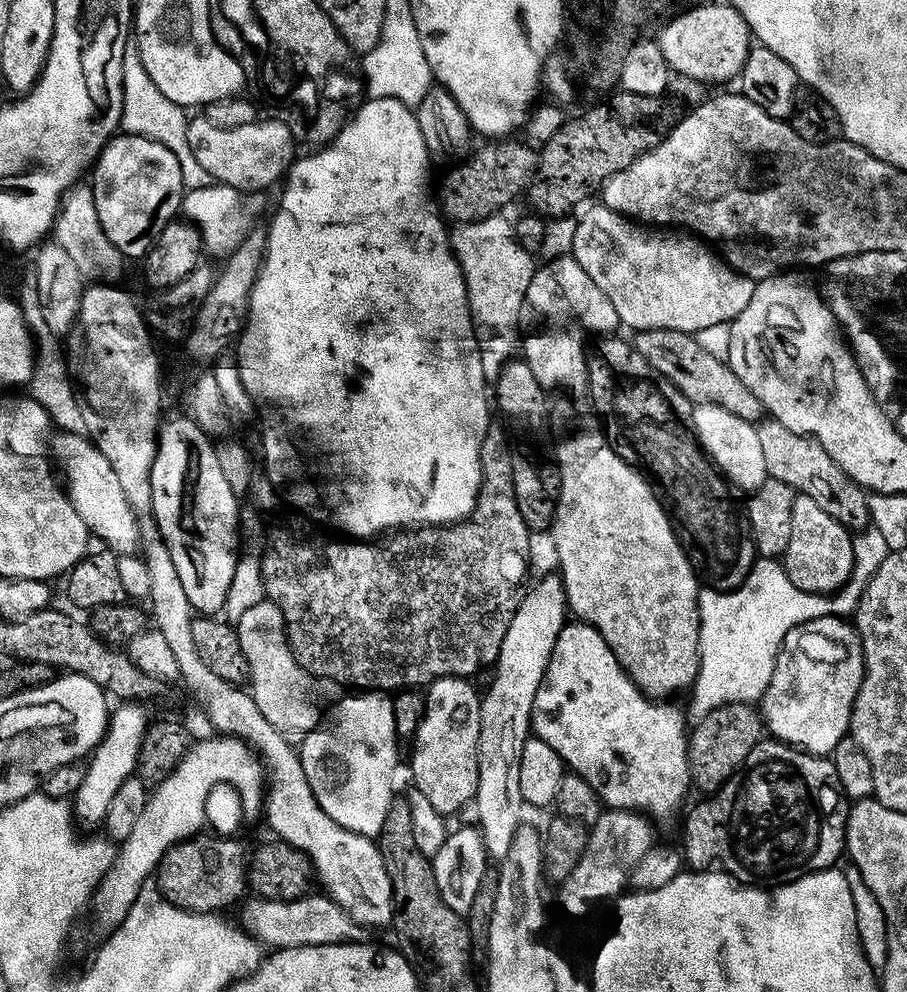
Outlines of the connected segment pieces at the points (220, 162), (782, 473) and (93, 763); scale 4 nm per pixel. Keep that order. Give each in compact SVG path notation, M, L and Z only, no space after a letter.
M196 114L189 119L186 138L194 158L198 158L202 170L206 170L215 183L245 190L264 190L267 184L279 181L294 163L294 133L283 119L280 120L257 118L250 126L223 128L213 126L203 114Z
M771 418L761 419L756 424L756 433L771 479L786 482L793 492L812 498L844 528L863 530L869 527L865 489L846 475L842 466L838 466L838 462L834 462L834 458L830 458L830 454L822 450L822 446L814 437L791 432L789 428L782 426L782 422Z
M124 702L119 705L120 709L113 711L108 718L108 728L104 731L104 737L100 743L92 749L86 760L84 777L78 786L70 808L75 819L81 825L99 825L106 818L106 806L110 804L110 798L114 796L118 786L133 775L136 770L136 755L140 749L140 742L144 737L144 731L148 729L150 717L143 703Z

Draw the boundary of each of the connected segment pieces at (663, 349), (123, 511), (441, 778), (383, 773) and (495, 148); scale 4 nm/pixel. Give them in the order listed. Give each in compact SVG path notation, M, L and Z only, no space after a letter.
M641 328L633 336L636 337L631 337L630 343L636 352L642 354L642 358L646 358L646 362L650 362L650 366L654 366L654 370L665 376L693 405L717 404L722 410L730 410L730 414L738 414L738 418L753 422L765 415L754 390L734 374L727 362L705 351L693 333L669 328Z
M57 431L51 437L50 452L70 502L74 510L78 510L78 518L86 522L89 533L95 539L97 536L104 543L101 545L105 549L117 554L135 553L142 544L140 523L136 520L134 510L130 510L130 502L126 502L126 494L122 494L122 486L118 483L118 474L114 474L114 466L110 466L106 458L102 458L102 454L87 435Z
M443 676L427 685L426 695L424 697L424 713L422 714L422 722L418 726L414 743L416 749L412 752L412 780L414 783L415 791L426 794L426 798L434 806L434 810L438 810L442 814L449 814L448 812L456 812L459 808L464 808L473 803L476 798L476 791L478 790L478 734L480 733L480 697L481 693L476 692L476 688L472 685L471 679L462 676Z
M362 690L344 695L335 701L320 727L299 741L300 765L318 806L326 815L346 830L376 838L394 798L392 779L396 776L398 743L394 710L385 693Z
M500 138L485 143L488 144L485 148L477 147L467 158L449 167L452 169L440 184L440 204L438 200L439 211L449 221L471 224L473 220L497 215L519 192L521 195L527 189L536 174L538 152L523 139L512 139L516 138Z

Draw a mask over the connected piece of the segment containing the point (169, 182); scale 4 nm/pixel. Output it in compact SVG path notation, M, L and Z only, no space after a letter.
M113 135L97 156L90 172L90 183L94 194L94 210L98 210L98 222L102 222L102 230L110 242L125 258L143 257L144 252L152 244L153 238L181 211L184 203L184 179L182 166L178 166L178 158L166 146L154 142L145 136Z

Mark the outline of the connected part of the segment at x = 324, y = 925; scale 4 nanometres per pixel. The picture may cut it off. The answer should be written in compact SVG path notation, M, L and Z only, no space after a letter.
M317 892L294 900L252 898L242 910L241 925L249 935L271 949L290 948L293 944L338 944L363 939L361 925L356 924L332 898Z

